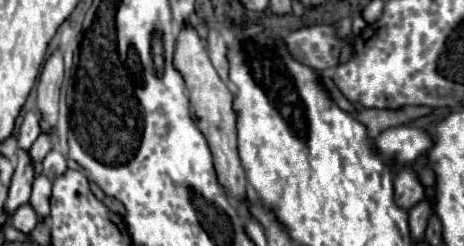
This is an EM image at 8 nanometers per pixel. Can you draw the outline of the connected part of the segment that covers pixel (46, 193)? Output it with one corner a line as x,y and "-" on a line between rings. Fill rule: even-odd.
44,174
34,180
30,206
38,214
40,222
44,222
48,218
48,212
50,212
50,192
52,192
52,182

